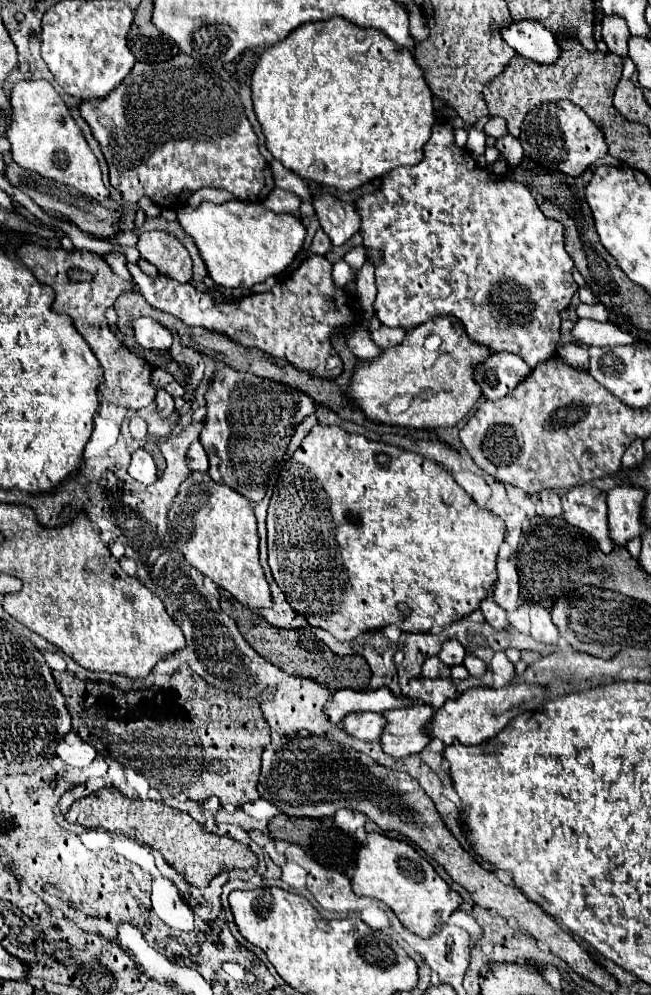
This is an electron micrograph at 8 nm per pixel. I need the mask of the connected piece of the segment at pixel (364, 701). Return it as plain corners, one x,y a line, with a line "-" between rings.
385,687
379,689
379,691
337,689
337,691
331,693
331,699
323,707
323,711
329,717
329,721
337,725
347,713
353,713
353,711
383,713
391,707
403,707
403,705
411,705
411,703
413,701
407,699
407,697
395,699
395,695
391,695
391,691
387,691

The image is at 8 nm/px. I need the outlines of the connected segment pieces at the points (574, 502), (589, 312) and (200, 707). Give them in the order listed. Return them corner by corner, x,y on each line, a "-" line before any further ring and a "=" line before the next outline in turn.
573,487
561,497
563,519
583,529
597,541
603,553
611,553
611,539
607,535
607,501
605,493
595,487
=
597,303
597,305
583,305
583,311
577,311
579,317
587,317
587,319
595,319
595,321
607,321
607,309
605,305
=
179,665
167,679
143,689
139,699
135,699
135,705
131,695
133,691
115,695
117,687
81,681
67,671
55,673
55,679
67,701
67,709
73,719
73,733
95,747
103,757
115,759
117,763
141,773
149,781
149,787
173,797
183,793
197,803
217,797
221,805
231,803
239,807
259,799
257,781
261,773
261,753
271,741
269,725
259,707
259,699
243,699
235,693
217,689
201,679
189,665

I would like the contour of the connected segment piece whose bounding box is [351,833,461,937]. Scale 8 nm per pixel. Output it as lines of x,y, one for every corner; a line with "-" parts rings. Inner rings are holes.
367,833
365,841
357,851
355,873
351,879
355,895
375,897
389,905
399,921
417,933
419,937
431,937
439,925
443,925
449,915
461,905
459,893
455,893
433,869
433,865
423,859
405,841
389,839
381,833

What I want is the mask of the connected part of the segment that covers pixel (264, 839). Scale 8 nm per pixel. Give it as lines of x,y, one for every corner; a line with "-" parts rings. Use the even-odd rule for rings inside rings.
249,831
249,837
265,851
265,853
275,853
277,849
277,843
269,837
269,835
263,835
261,831

